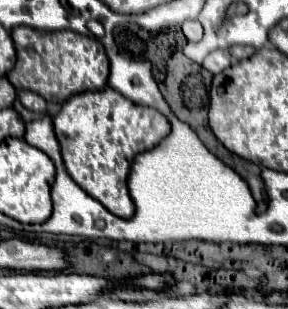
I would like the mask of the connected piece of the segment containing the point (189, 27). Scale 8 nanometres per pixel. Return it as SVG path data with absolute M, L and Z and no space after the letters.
M197 20L185 22L181 28L183 28L183 34L187 36L187 40L197 42L197 40L201 40L201 36L203 36L203 26L201 26Z

